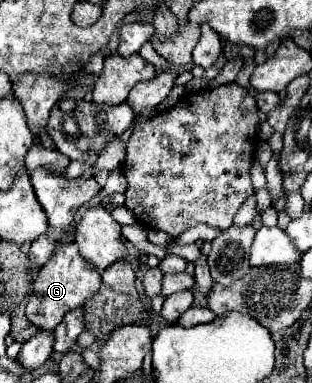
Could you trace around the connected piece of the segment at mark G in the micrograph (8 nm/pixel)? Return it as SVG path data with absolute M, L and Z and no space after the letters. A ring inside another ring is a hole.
M67 243L39 269L25 315L33 325L45 331L53 331L61 323L67 311L75 307L83 307L85 301L99 291L99 287L101 287L101 275L79 255L75 243Z

